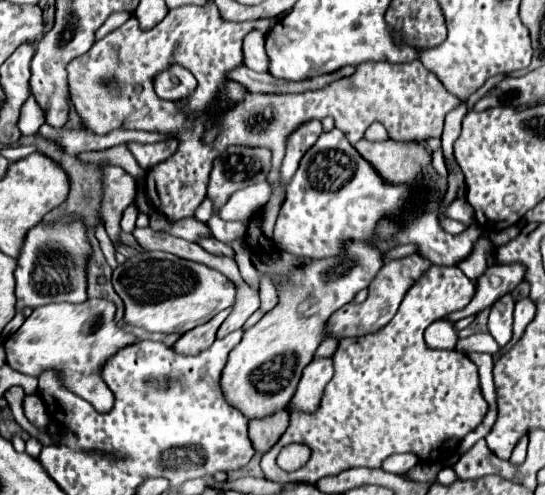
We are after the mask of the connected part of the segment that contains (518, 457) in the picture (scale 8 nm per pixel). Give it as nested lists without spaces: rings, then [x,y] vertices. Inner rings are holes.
[[[524,436],[524,438],[518,442],[518,446],[514,448],[514,452],[512,452],[512,456],[510,456],[510,464],[518,466],[518,464],[522,464],[522,462],[526,460],[526,444],[528,444],[528,438]]]

